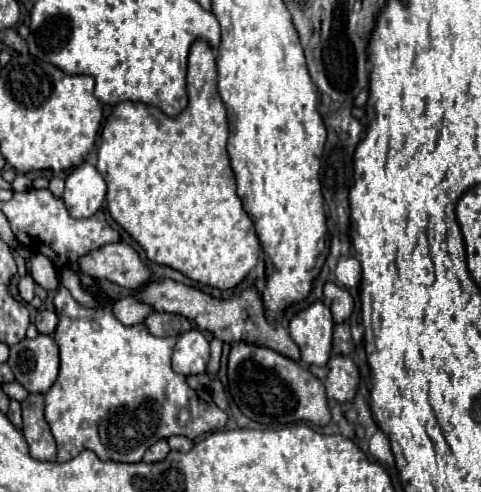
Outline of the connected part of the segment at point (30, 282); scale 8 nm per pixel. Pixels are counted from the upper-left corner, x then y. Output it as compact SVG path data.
M22 275L20 277L20 281L18 281L18 293L20 293L21 301L29 304L34 298L34 287L36 287L36 283L34 283L34 279L32 279L32 275Z

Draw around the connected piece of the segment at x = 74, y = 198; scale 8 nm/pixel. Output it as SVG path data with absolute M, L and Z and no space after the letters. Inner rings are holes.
M84 163L68 173L62 201L72 217L76 219L92 217L102 209L104 197L106 197L106 181L102 179L102 175L96 171L94 165Z

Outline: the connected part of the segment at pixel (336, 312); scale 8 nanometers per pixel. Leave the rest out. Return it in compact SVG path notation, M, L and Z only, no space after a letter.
M334 283L324 285L324 303L328 303L336 323L346 321L352 313L352 307L354 307L354 301L352 301L350 293L346 289L334 285Z

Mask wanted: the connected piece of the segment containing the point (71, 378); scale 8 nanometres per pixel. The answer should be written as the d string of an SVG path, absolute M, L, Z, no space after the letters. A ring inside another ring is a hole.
M62 285L54 297L54 307L56 313L60 315L60 323L54 333L54 341L60 347L60 375L56 383L50 387L50 391L45 394L44 417L58 445L58 461L68 461L76 457L80 451L92 449L100 459L136 463L142 461L146 449L158 439L168 439L172 435L186 435L188 439L196 439L204 433L222 429L226 425L228 415L216 403L208 403L200 399L198 393L188 387L186 377L172 371L170 355L172 355L172 347L176 345L174 337L154 337L144 327L144 323L124 327L108 307L86 309L78 305L74 297L68 293L68 289L64 289ZM92 323L98 323L100 329L94 331ZM182 407L190 415L184 425L178 423L178 413Z

